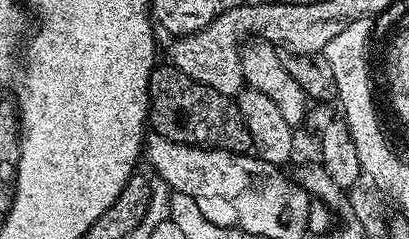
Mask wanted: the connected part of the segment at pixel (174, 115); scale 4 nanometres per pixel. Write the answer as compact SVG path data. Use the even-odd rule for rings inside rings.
M168 62L153 68L150 74L148 124L155 135L170 138L170 142L195 144L197 148L225 148L227 152L241 154L252 148L250 130L246 130L239 103L210 86L202 86L202 82L194 82L194 78L186 78L182 70Z

